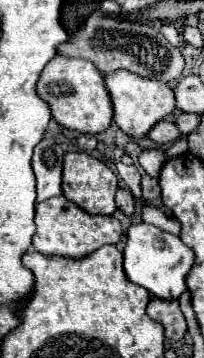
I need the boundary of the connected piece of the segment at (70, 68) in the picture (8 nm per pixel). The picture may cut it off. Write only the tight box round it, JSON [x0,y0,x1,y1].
[38,58,114,134]

